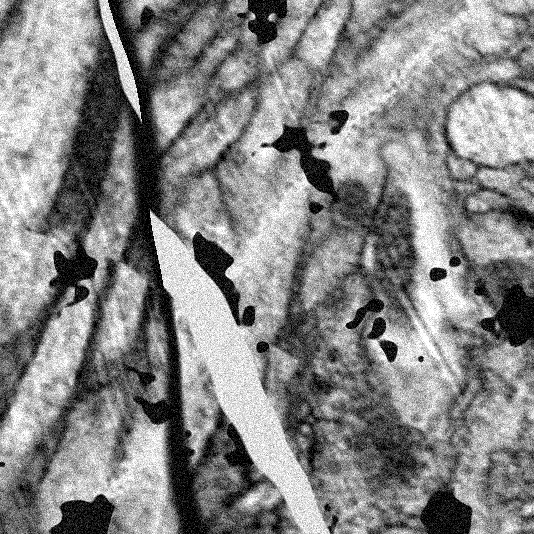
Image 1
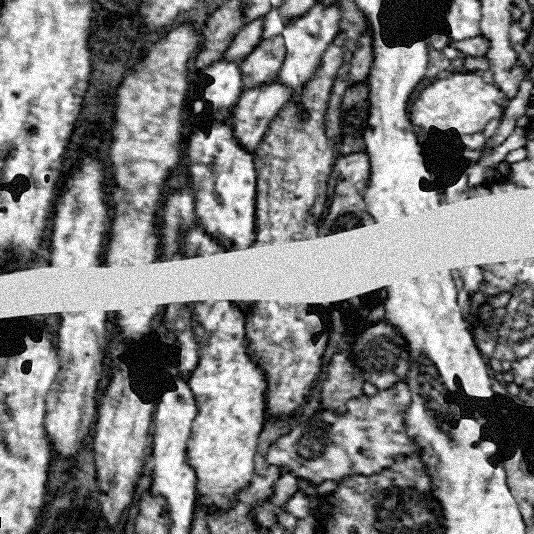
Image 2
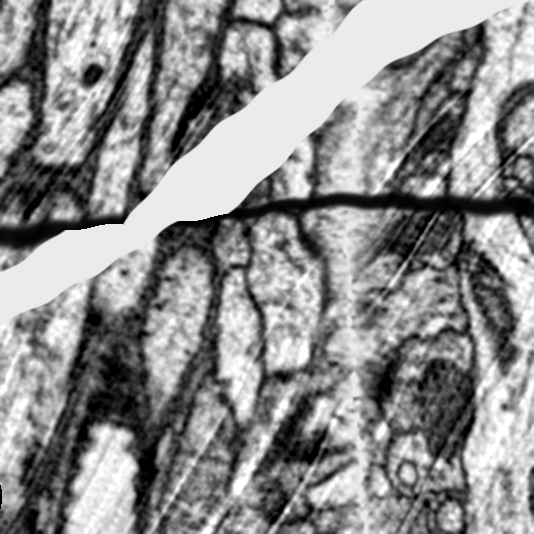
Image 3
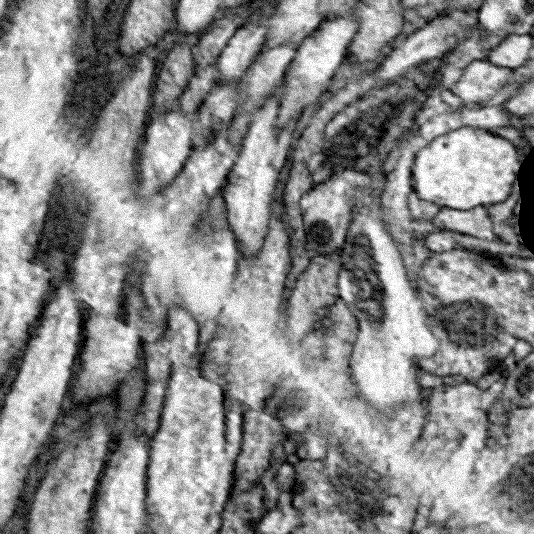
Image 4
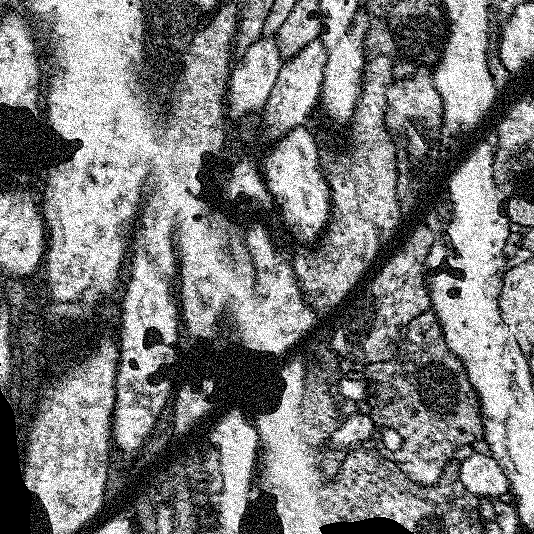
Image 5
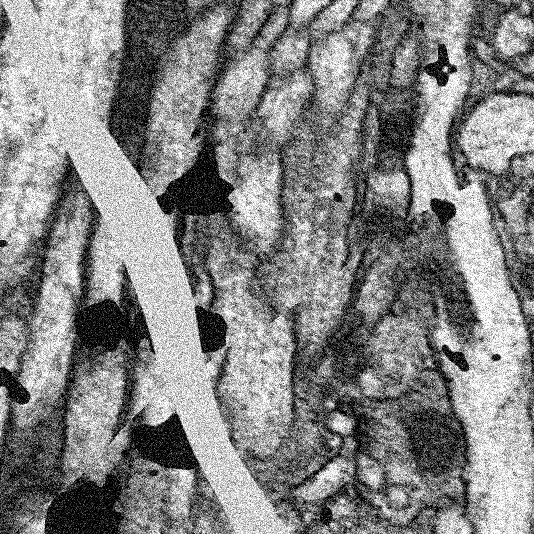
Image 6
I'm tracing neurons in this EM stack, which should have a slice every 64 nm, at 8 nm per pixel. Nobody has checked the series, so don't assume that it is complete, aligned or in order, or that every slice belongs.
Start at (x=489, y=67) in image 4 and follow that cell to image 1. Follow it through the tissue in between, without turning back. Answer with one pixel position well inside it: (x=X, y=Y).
(x=493, y=32)

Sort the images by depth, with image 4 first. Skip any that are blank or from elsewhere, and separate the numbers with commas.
4, 1, 5, 6, 2, 3

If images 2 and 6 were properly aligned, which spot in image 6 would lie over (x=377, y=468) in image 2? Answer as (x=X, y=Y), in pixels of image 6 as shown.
(x=406, y=391)

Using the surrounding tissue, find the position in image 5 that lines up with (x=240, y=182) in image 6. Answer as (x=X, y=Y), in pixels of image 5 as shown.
(x=268, y=152)

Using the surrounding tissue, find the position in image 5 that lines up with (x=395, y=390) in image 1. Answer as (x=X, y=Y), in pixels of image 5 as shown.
(x=455, y=312)

